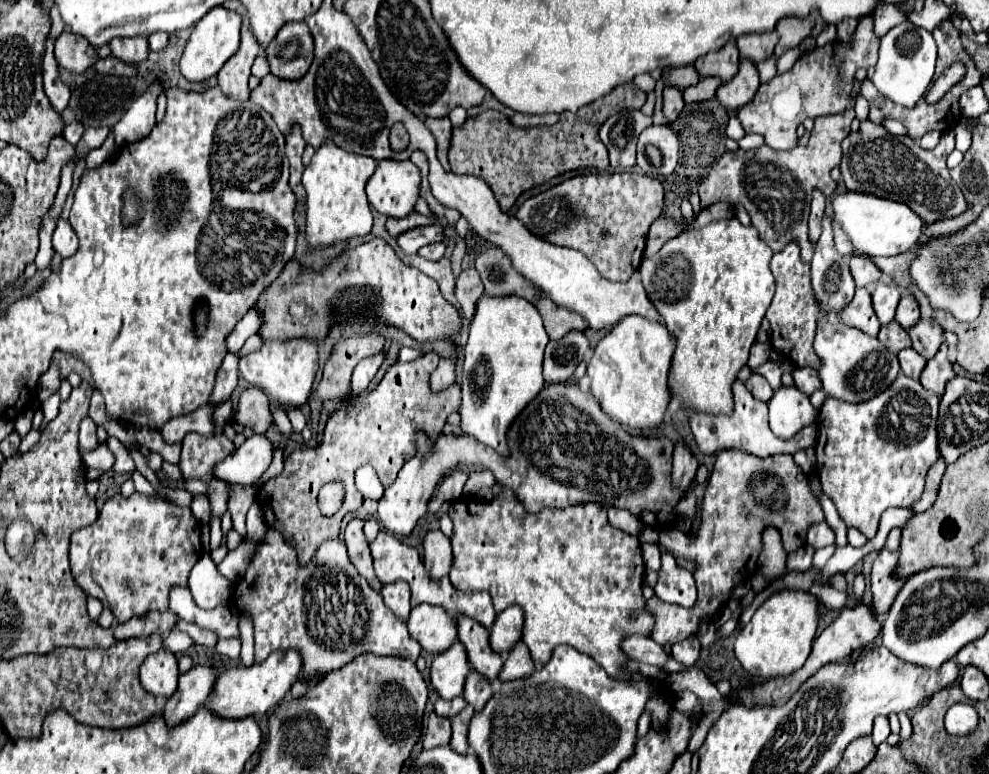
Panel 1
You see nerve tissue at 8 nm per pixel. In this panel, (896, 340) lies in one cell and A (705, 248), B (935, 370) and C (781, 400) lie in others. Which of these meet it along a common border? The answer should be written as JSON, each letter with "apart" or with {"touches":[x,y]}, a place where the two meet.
{"A":"apart","B":"apart","C":"apart"}

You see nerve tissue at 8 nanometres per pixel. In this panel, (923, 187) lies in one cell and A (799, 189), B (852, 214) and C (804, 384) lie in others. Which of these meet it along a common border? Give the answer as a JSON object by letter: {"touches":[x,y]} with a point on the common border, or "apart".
{"A":{"touches":[841,148]},"B":{"touches":[889,200]},"C":"apart"}

